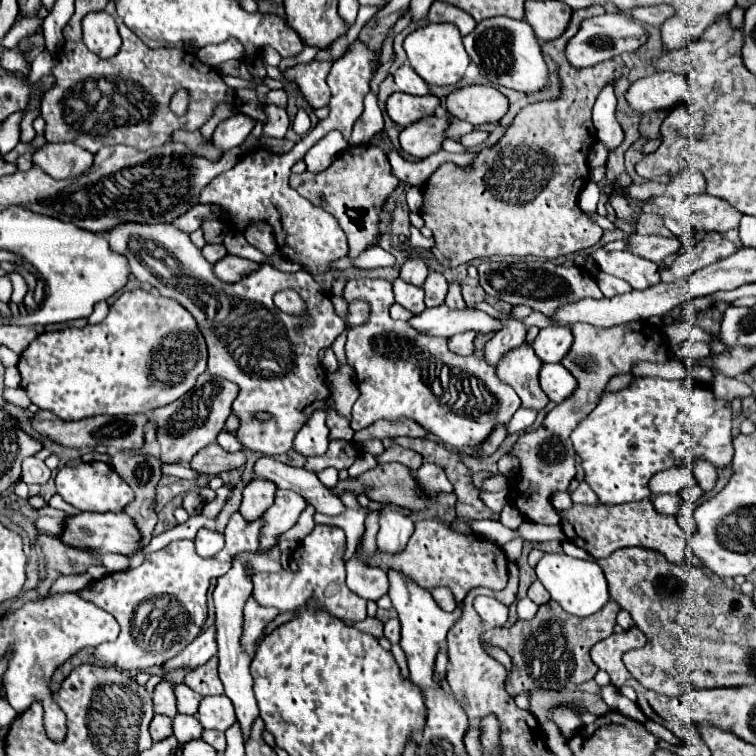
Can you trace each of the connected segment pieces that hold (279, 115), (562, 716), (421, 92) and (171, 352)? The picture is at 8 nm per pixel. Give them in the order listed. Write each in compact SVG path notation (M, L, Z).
M266 106L266 124L262 128L262 138L272 136L272 138L284 138L288 128L290 127L290 119L288 114L282 108L276 106Z
M560 706L556 710L552 710L552 720L556 722L556 726L560 728L564 738L574 736L580 728L582 728L582 720L580 720L580 712L576 712L574 708L568 706Z
M408 64L400 66L394 72L394 82L396 82L400 92L414 94L414 96L426 96L428 94L428 84Z
M132 290L132 292L124 292L116 298L116 302L110 306L110 314L106 316L106 320L102 320L100 324L88 324L84 328L66 328L66 330L58 330L58 332L44 332L40 334L36 340L32 340L32 344L22 352L20 362L18 362L18 370L22 376L20 388L28 394L30 402L36 404L40 410L50 410L54 412L58 418L64 420L82 420L82 418L90 418L90 416L100 416L100 414L146 414L150 410L156 410L160 406L172 404L174 400L178 400L182 394L186 394L198 380L198 376L206 370L206 344L204 338L196 326L196 320L188 314L188 310L184 306L180 306L176 300L158 296L158 294L150 294L144 290Z

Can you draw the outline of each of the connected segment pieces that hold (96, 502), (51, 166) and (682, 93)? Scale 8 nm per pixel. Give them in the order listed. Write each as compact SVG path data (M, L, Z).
M88 462L88 464L80 464L78 468L64 466L56 476L56 488L58 494L78 510L118 514L124 512L128 502L132 502L132 488L106 462Z
M46 144L36 150L32 162L52 178L76 178L92 168L94 154L76 144Z
M656 72L630 84L626 102L632 110L646 114L652 110L670 110L688 96L686 78L672 72Z

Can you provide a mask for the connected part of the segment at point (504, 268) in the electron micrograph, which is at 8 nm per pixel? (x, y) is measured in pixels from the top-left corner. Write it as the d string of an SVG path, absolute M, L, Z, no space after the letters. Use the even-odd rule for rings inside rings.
M484 260L478 266L478 272L480 272L480 286L486 290L486 294L508 304L526 304L534 310L540 310L546 316L552 316L560 306L566 306L568 302L578 302L582 298L604 298L594 276L580 266L564 268L550 260L530 260L530 262Z

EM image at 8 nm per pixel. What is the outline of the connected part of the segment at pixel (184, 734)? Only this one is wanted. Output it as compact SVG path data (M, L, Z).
M176 714L176 718L174 718L174 738L176 738L180 744L200 738L202 730L204 730L204 728L200 726L200 722L198 722L194 716Z

